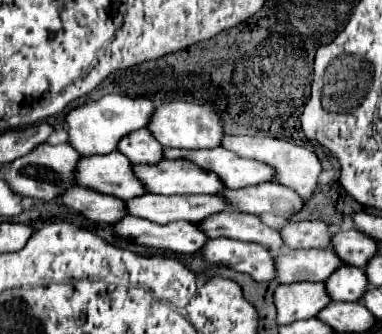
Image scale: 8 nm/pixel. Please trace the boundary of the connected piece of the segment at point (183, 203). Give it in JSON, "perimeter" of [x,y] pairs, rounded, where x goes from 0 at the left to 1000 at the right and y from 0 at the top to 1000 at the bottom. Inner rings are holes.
{"perimeter":[[[380,578],[359,596],[332,596],[338,644],[395,656],[401,668],[448,668],[448,662],[495,662],[521,668],[552,638],[589,632],[594,614],[568,584],[395,584]]]}

